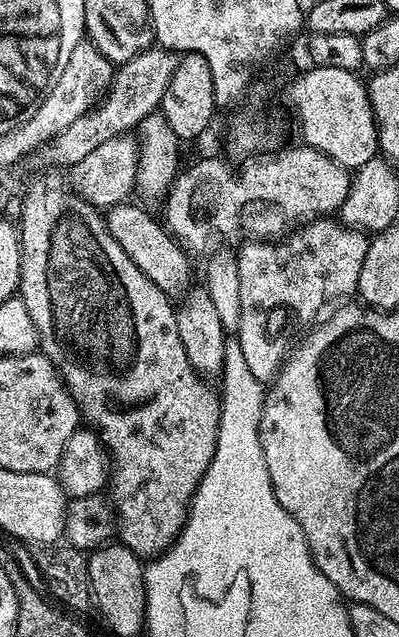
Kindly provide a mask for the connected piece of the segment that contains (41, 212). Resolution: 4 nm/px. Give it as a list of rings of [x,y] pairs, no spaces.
[[[34,184],[26,192],[26,201],[22,204],[22,224],[20,223],[20,239],[22,241],[22,261],[20,262],[20,282],[17,295],[28,306],[28,316],[32,318],[32,326],[36,326],[38,343],[42,355],[46,356],[52,366],[56,366],[59,376],[66,383],[66,389],[78,403],[78,410],[83,421],[93,426],[110,457],[111,470],[108,481],[108,496],[116,513],[116,536],[125,548],[134,551],[139,558],[161,556],[171,544],[177,540],[186,524],[186,514],[190,511],[190,500],[200,486],[208,466],[212,462],[212,454],[216,450],[216,438],[220,430],[220,414],[222,402],[217,391],[209,388],[207,381],[198,375],[198,371],[188,360],[184,352],[184,342],[180,342],[178,314],[171,297],[165,296],[154,283],[120,250],[120,242],[112,238],[106,229],[106,217],[95,208],[89,200],[77,192],[66,188],[45,188],[42,184]]]

